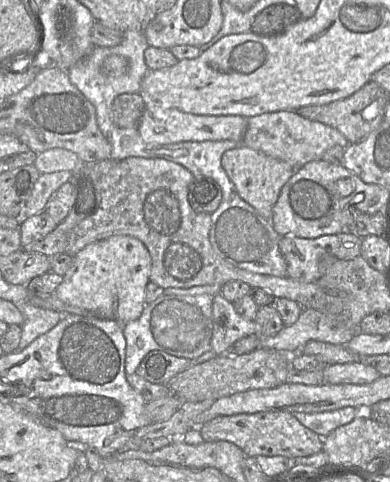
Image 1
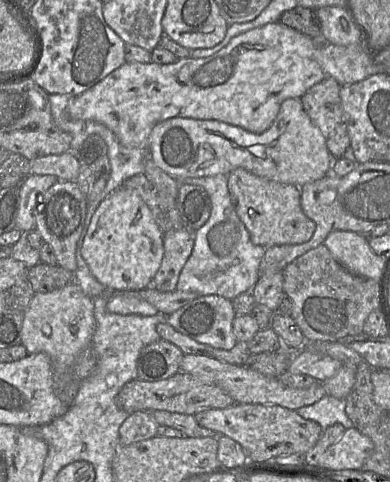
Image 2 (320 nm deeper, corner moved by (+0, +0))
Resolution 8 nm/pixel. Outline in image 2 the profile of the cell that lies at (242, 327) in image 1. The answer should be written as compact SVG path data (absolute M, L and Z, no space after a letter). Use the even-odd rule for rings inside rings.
M204 295L167 315L166 323L197 342L223 350L231 350L241 346L233 333L232 323L235 316L232 300L219 295Z

